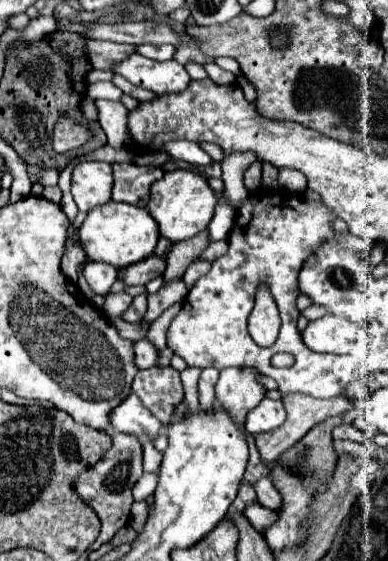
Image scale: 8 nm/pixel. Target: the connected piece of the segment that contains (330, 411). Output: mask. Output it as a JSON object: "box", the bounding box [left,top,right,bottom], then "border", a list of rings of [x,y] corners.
{"box":[254,393,354,465],"border":[[[296,393],[284,397],[282,401],[284,401],[284,407],[286,407],[286,411],[288,411],[288,417],[286,417],[284,425],[280,425],[280,427],[276,427],[274,431],[268,431],[268,433],[258,433],[258,435],[254,435],[254,443],[256,443],[256,447],[258,447],[260,459],[262,459],[262,463],[266,463],[266,465],[272,465],[274,461],[278,461],[280,455],[282,455],[286,449],[290,449],[296,441],[300,441],[314,425],[322,423],[322,421],[328,419],[328,417],[340,415],[340,413],[352,409],[352,405],[354,405],[354,403],[348,401],[346,397],[314,399],[314,397],[308,397],[308,395],[296,395]]]}

